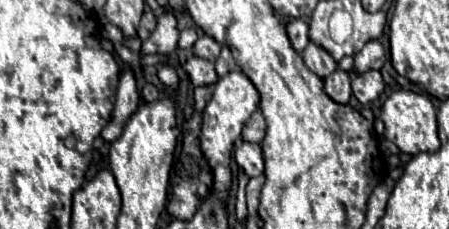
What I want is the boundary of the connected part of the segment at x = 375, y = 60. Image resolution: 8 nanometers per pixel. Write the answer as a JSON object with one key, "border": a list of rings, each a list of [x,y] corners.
{"border":[[[369,41],[365,47],[355,55],[355,71],[363,73],[369,69],[381,69],[385,63],[385,51],[379,41]]]}

